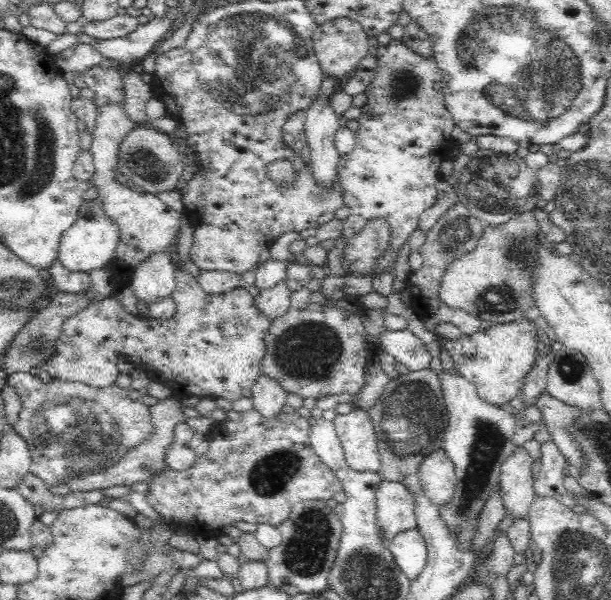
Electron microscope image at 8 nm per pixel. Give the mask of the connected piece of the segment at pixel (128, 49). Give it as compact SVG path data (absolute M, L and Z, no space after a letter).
M153 16L127 37L96 39L91 47L106 60L121 62L122 67L131 66L132 61L144 59L152 52L179 23L180 20L176 22L165 16L162 18Z

